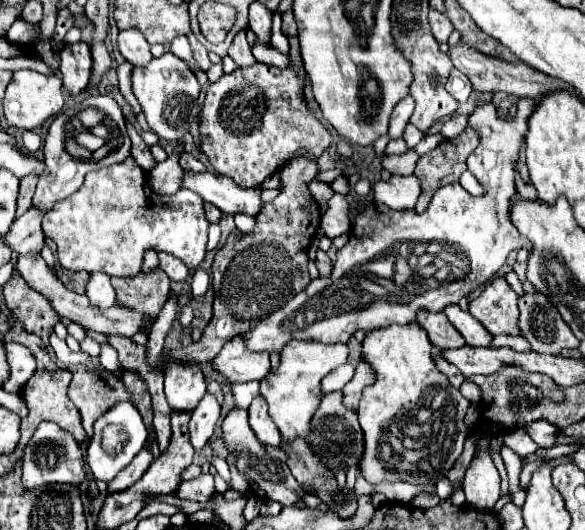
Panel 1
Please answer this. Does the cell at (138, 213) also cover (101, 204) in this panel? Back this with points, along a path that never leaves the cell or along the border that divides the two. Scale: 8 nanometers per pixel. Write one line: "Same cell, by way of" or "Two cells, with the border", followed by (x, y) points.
Same cell, by way of (127, 216)

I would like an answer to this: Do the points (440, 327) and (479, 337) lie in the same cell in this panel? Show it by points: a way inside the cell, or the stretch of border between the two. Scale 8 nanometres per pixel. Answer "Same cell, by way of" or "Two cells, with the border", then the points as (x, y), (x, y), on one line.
Two cells, with the border (444, 311), (446, 316), (448, 316), (448, 320), (460, 332), (461, 337), (464, 337), (466, 345)

